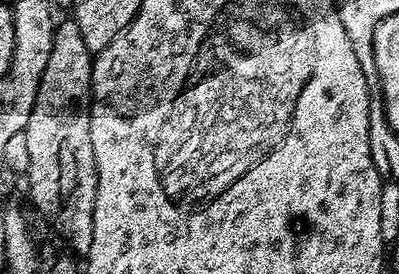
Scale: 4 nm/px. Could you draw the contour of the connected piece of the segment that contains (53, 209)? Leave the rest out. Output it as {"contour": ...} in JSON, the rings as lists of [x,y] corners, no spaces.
{"contour":[[[72,17],[58,22],[53,29],[51,57],[43,77],[39,81],[39,93],[31,109],[24,133],[27,137],[27,157],[29,158],[29,195],[37,206],[37,211],[53,226],[53,231],[74,251],[74,256],[88,256],[91,237],[95,237],[95,193],[97,192],[97,166],[95,153],[91,149],[91,117],[89,108],[93,101],[93,60],[94,52],[87,49],[83,33]]]}

